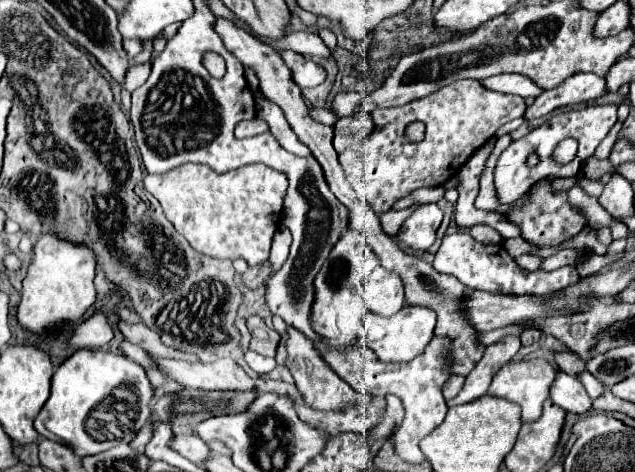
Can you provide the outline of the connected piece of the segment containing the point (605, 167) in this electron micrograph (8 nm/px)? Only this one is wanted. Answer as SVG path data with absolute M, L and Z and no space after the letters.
M591 156L591 158L587 158L587 160L583 162L583 170L585 170L585 174L587 174L589 178L597 180L601 174L611 172L613 168L611 168L609 160L597 160L595 156Z

